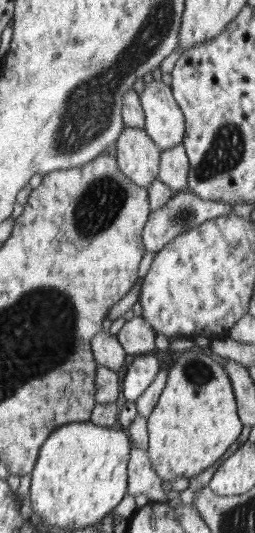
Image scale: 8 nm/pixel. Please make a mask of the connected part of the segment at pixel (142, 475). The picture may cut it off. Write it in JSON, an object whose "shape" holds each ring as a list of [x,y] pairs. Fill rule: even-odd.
{"shape":[[[132,447],[131,462],[128,463],[128,494],[137,497],[144,494],[149,501],[168,502],[162,488],[163,480],[154,472],[147,450]]]}

